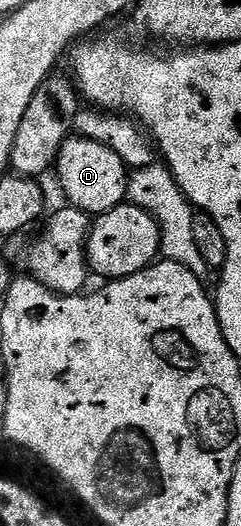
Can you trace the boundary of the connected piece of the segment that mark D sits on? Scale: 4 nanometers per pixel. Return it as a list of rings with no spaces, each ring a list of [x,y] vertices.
[[[71,135],[58,155],[57,172],[62,192],[66,195],[65,203],[87,212],[92,218],[102,216],[127,199],[128,167],[115,150],[92,138]]]

